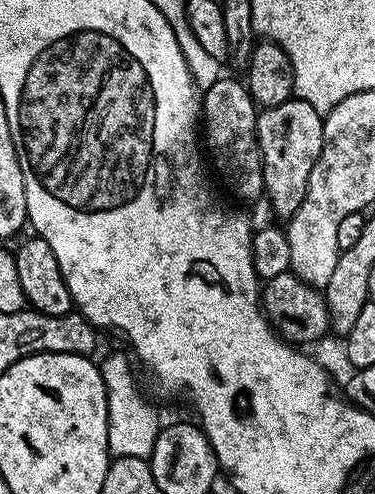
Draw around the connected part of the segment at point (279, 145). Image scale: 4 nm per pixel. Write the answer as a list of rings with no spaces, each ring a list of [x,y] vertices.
[[[297,98],[285,100],[280,106],[263,108],[258,113],[258,145],[262,151],[264,196],[270,199],[278,216],[293,216],[300,202],[304,202],[312,166],[316,166],[320,158],[323,119],[323,113]]]

